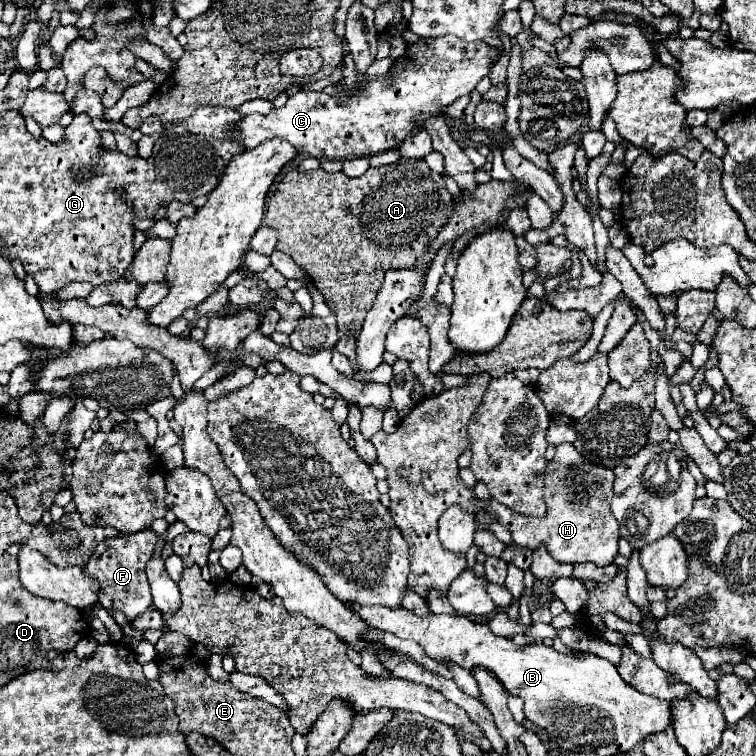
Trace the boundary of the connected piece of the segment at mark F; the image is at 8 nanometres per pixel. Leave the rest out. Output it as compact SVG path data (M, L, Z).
M144 528L134 534L118 534L106 538L94 548L88 564L84 566L84 574L100 584L98 604L110 616L114 616L114 612L122 612L128 618L128 622L132 622L150 608L152 592L144 568L146 562L152 558L154 546L156 546L156 532L152 528Z

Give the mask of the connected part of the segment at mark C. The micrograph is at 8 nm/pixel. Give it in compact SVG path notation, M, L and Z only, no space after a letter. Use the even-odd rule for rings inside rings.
M438 36L438 38L420 38L418 42L410 44L406 48L406 54L394 60L394 66L388 74L378 76L364 84L356 94L334 94L328 96L324 92L314 90L300 90L298 94L290 96L284 108L272 110L268 116L262 114L250 114L240 122L238 138L242 138L242 144L250 150L260 146L264 140L282 138L288 140L300 156L314 156L314 158L330 158L330 160L346 160L346 158L358 158L358 156L370 156L378 152L386 152L396 148L406 136L412 134L412 130L418 130L418 116L428 114L436 116L442 114L450 104L454 104L460 96L470 94L480 78L490 74L490 66L494 64L496 50L486 46L484 42L464 42L456 36Z

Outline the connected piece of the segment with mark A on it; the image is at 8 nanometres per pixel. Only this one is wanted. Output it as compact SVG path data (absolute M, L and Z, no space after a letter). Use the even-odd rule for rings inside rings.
M400 158L388 166L368 168L360 178L348 178L342 172L328 174L322 168L300 172L294 166L274 184L264 224L278 230L276 250L288 254L324 296L338 320L338 336L358 336L364 314L372 308L384 274L398 268L416 268L416 260L428 250L428 244L432 244L440 228L444 228L448 216L452 216L452 208L452 196L446 190L444 176L432 172L422 158Z

